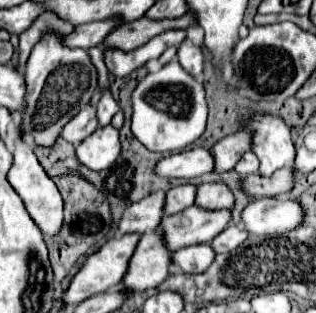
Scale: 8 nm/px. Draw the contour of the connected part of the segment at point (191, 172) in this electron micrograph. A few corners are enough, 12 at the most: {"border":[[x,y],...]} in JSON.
{"border":[[203,147],[173,153],[155,165],[159,177],[191,179],[213,171]]}

